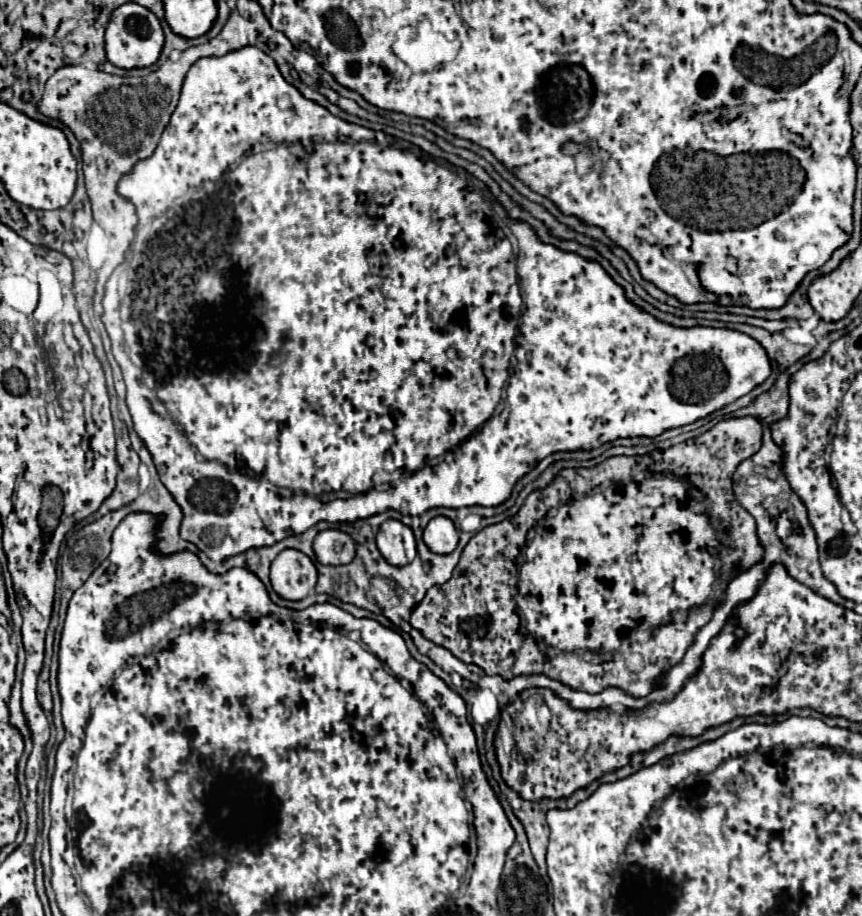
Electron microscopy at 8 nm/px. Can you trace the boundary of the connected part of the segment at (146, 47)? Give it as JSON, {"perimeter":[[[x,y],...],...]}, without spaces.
{"perimeter":[[[127,2],[123,6],[119,6],[113,16],[111,22],[107,26],[105,32],[105,52],[107,52],[107,60],[119,68],[143,68],[143,66],[151,66],[159,60],[161,48],[163,48],[165,36],[163,36],[163,28],[159,18],[147,10],[141,4],[135,2]]]}

